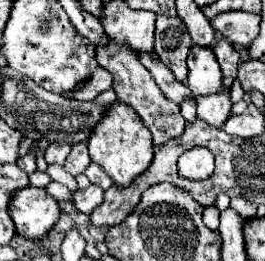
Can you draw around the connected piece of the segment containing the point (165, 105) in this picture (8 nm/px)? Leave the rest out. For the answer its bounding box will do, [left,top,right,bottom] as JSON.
[96,39,186,145]

